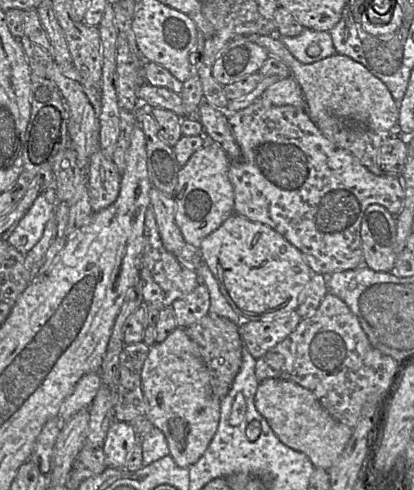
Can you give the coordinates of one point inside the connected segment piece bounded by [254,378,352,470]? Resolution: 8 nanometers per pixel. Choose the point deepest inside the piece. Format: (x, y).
(294, 413)

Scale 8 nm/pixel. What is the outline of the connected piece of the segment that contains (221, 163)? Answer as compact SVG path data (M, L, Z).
M218 143L202 146L181 166L174 191L175 220L184 239L195 248L234 214L234 190L228 178L230 160Z

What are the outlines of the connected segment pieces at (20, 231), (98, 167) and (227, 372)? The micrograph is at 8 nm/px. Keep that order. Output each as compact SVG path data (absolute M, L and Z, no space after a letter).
M39 195L30 209L19 221L7 242L25 254L41 239L46 223L55 214L57 204Z
M99 150L88 161L88 189L94 212L115 202L119 195L121 175L111 158Z
M208 314L196 323L185 328L188 336L198 345L210 375L215 395L221 400L231 390L233 382L242 366L244 343L240 334L240 326L231 320Z

